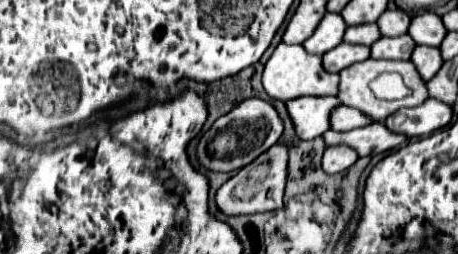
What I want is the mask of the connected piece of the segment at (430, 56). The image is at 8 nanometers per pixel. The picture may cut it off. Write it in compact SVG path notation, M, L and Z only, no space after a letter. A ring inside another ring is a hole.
M416 45L410 61L414 63L414 67L418 69L418 73L424 81L430 81L436 75L436 71L442 67L442 57L440 57L438 47Z

